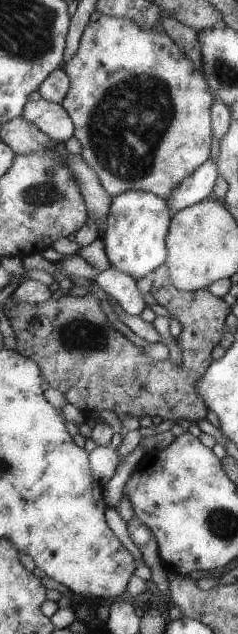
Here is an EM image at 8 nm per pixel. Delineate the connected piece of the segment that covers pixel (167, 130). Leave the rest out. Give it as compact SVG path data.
M100 16L96 22L88 22L86 28L82 30L80 36L80 44L76 48L74 58L70 58L70 62L66 62L66 66L62 69L69 76L69 91L66 94L61 106L66 110L70 120L74 126L73 137L78 140L81 145L81 158L94 170L96 178L102 189L110 198L121 194L126 190L146 190L151 194L156 194L160 198L166 198L168 194L172 194L178 188L178 184L182 182L182 178L190 176L199 167L201 167L210 155L210 114L208 108L212 105L212 96L208 92L208 86L204 82L203 74L196 72L192 68L192 64L188 62L188 58L178 50L178 46L166 36L166 32L156 26L156 28L140 28L138 24L126 20L126 18L114 18L114 16Z

